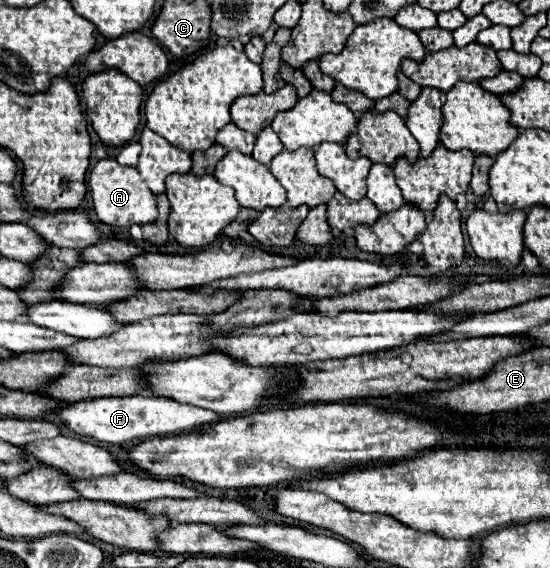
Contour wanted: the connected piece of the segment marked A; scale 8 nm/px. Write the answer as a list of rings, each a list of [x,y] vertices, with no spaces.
[[[114,158],[98,160],[94,170],[90,172],[90,192],[94,200],[94,210],[102,224],[114,228],[130,228],[132,224],[152,224],[158,220],[158,204],[156,196],[146,188],[146,182],[138,174],[136,168],[120,166]]]

